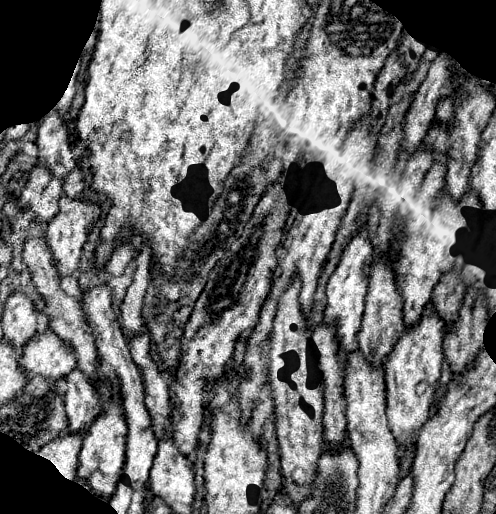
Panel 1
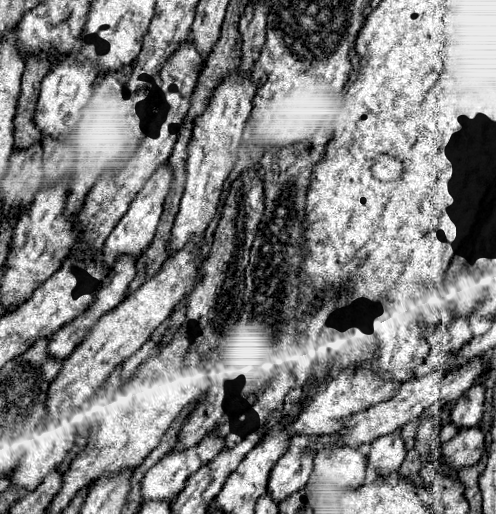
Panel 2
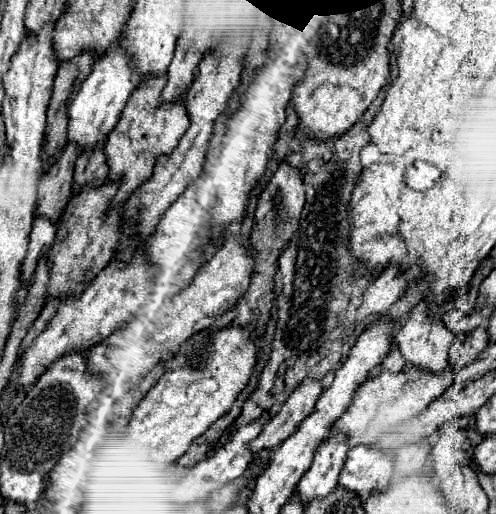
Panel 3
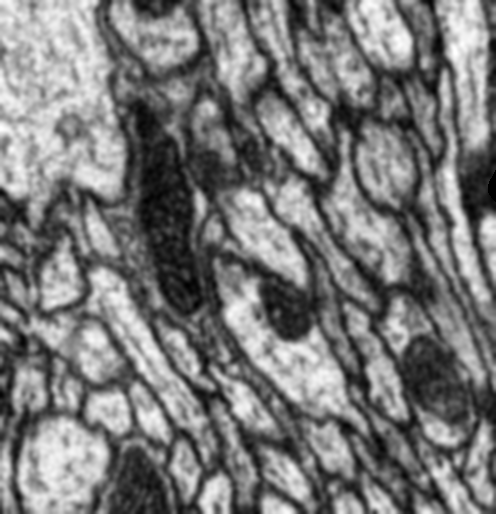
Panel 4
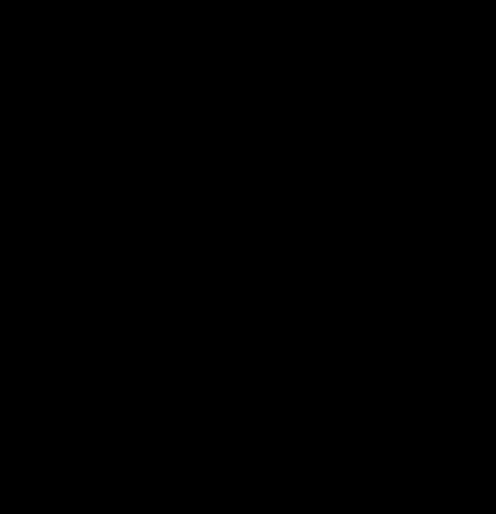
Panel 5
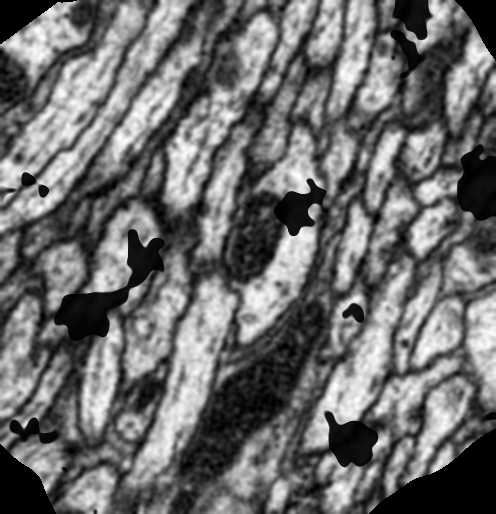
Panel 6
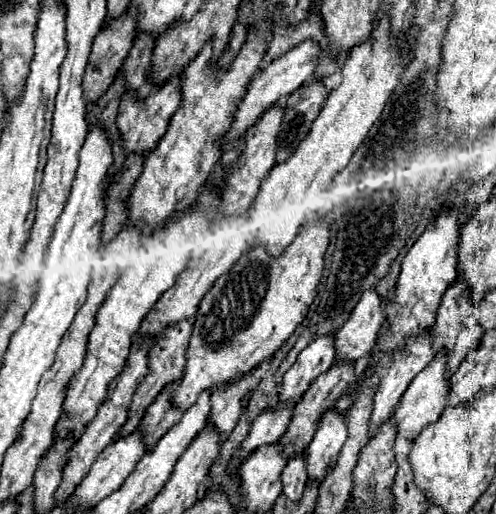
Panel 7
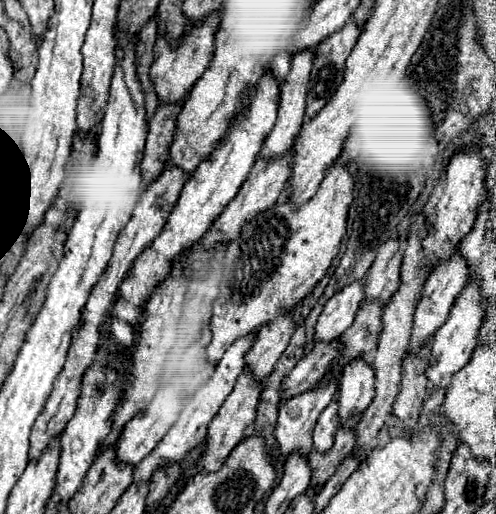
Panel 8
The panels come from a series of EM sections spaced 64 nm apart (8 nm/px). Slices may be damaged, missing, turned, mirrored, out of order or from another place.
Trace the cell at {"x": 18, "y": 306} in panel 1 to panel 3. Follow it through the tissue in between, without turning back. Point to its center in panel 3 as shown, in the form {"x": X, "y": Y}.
{"x": 411, "y": 458}

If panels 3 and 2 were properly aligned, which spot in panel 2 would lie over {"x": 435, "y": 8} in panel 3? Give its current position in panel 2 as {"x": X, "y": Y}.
{"x": 406, "y": 0}

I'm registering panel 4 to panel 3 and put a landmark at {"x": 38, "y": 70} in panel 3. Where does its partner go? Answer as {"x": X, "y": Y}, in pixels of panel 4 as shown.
{"x": 456, "y": 26}

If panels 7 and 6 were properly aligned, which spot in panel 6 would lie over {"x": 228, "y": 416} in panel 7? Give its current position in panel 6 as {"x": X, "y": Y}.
{"x": 341, "y": 178}

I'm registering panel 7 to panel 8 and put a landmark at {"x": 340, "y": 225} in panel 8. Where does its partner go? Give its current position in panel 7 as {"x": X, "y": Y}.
{"x": 324, "y": 265}

